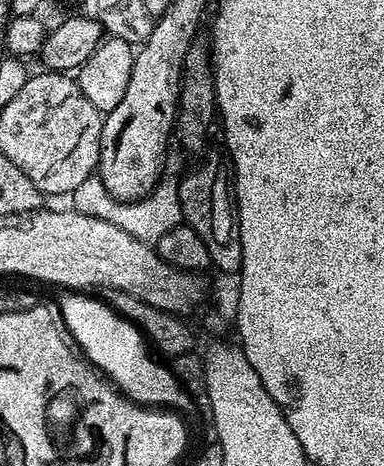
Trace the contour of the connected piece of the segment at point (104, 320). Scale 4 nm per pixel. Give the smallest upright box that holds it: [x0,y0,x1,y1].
[58,291,193,415]

